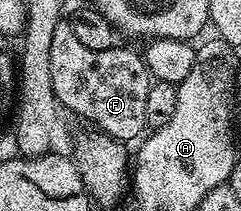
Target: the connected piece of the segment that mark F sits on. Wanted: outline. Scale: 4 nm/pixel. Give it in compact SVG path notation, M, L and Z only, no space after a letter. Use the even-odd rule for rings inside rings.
M68 21L55 25L55 37L51 37L51 85L55 89L55 97L62 108L65 107L81 119L86 119L103 135L110 135L118 141L140 140L141 130L147 124L147 93L151 86L151 76L144 58L137 55L129 47L118 45L106 51L86 49L75 37L75 29L71 29Z

